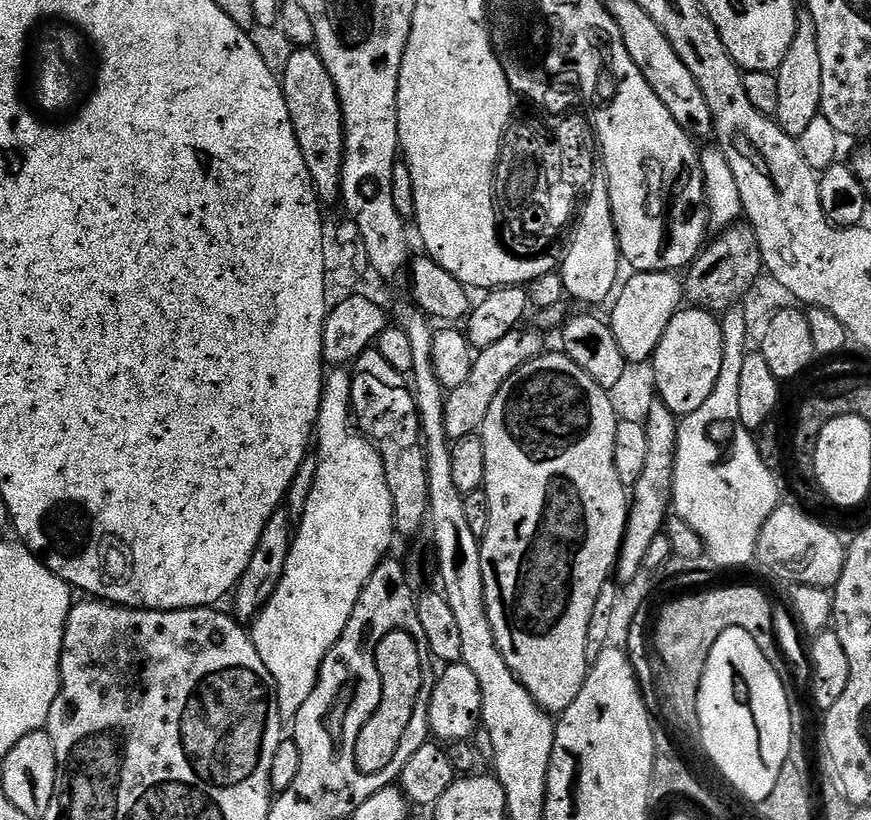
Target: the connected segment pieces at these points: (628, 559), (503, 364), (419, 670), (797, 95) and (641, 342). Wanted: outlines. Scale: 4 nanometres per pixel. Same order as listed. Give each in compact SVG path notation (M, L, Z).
M656 398L650 406L649 416L646 417L643 425L646 438L650 438L650 454L646 457L646 470L642 470L642 478L638 478L634 489L634 499L628 510L628 525L624 531L624 540L620 544L620 556L616 559L614 573L615 579L624 586L631 584L645 571L646 554L650 554L650 546L654 546L654 538L658 538L665 531L666 521L672 508L678 417L659 398Z
M527 326L515 328L513 332L506 334L506 338L494 342L494 346L486 346L475 353L470 378L466 378L462 386L451 389L444 397L449 441L462 438L466 434L479 433L480 427L486 422L486 413L489 412L498 390L502 390L502 382L506 382L506 378L510 378L514 370L518 370L545 351L546 345L539 336L541 333L533 328Z
M388 628L372 648L372 666L378 666L384 682L384 702L368 728L364 730L360 744L356 748L357 775L383 775L402 746L402 738L414 720L414 714L420 704L420 696L424 690L423 653L420 640L416 640L416 632L408 632L408 628Z
M807 10L801 11L796 18L794 42L790 42L790 50L786 50L786 58L782 66L777 68L778 78L778 110L775 120L779 127L791 137L800 138L814 118L820 113L822 100L822 62L818 55L818 30L814 26L814 18Z
M675 271L671 272L637 272L631 273L628 281L615 293L616 305L612 308L610 323L614 330L614 338L618 338L618 346L629 364L651 361L656 354L656 347L666 334L666 326L681 311L686 300L684 280Z

